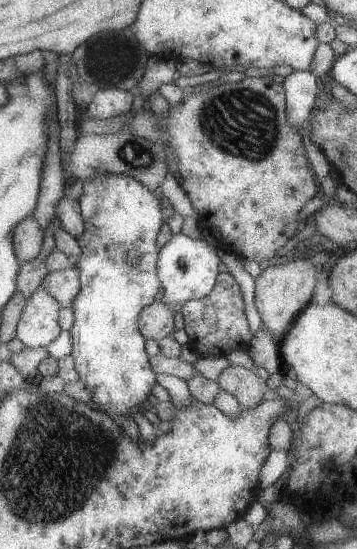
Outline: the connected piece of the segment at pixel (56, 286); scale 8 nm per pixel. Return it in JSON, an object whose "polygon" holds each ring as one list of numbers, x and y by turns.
{"polygon":[[76,267,66,268,59,272,49,271,43,283,61,307,71,307,81,288,79,271]]}

